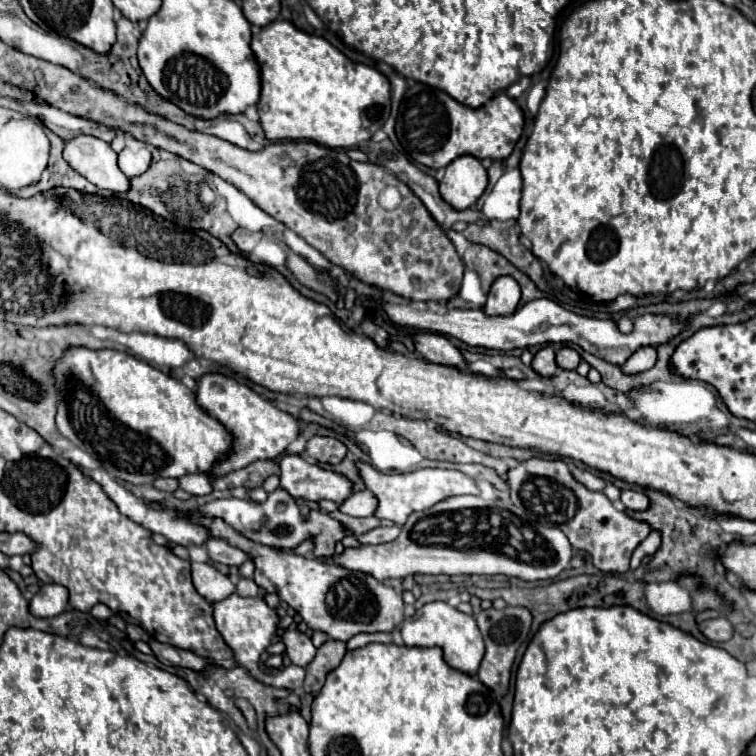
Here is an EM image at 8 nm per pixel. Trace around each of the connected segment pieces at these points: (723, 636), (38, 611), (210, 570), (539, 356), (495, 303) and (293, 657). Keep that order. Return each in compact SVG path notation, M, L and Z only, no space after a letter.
M725 616L701 622L699 630L711 642L725 642L725 640L729 640L733 636L733 626L731 626L731 622Z
M43 584L29 602L29 612L35 618L51 618L65 612L67 590L59 584Z
M193 562L191 568L193 568L193 584L205 600L219 602L235 592L235 584L227 576L217 572L211 564Z
M547 346L547 348L541 348L541 350L535 354L531 368L533 368L539 376L543 376L543 378L555 376L555 372L557 372L557 362L555 362L555 352L553 352L553 348L549 348L549 346Z
M503 276L493 282L493 286L487 294L487 304L483 310L489 316L507 316L507 314L515 312L519 298L521 298L519 284L511 276Z
M291 630L291 632L285 632L283 636L283 642L287 646L287 656L293 664L297 666L307 666L313 658L315 658L315 652L317 648L313 646L311 638L305 634L305 632L299 632L299 630Z

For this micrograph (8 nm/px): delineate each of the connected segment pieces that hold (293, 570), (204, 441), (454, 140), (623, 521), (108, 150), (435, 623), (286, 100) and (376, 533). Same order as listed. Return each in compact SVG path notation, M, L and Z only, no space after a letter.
M183 510L183 514L189 518L191 524L203 526L211 538L219 538L231 546L239 546L239 550L247 550L255 564L255 584L263 590L275 588L279 598L295 608L309 628L325 632L331 640L347 642L361 632L391 632L403 622L401 594L395 588L371 578L369 574L359 574L337 564L303 558L285 550L251 542L249 538L243 538L243 534L239 534L235 528L227 526L227 522L223 522L221 518L207 516L203 512L191 514L189 510Z
M73 346L67 348L63 352L63 356L55 362L51 376L55 378L55 390L57 390L57 428L59 432L69 438L77 448L85 450L87 454L91 454L97 462L101 462L101 466L119 480L131 482L131 484L153 484L155 478L181 478L185 474L207 474L215 460L221 460L229 448L231 448L231 434L225 430L223 424L219 424L215 418L211 418L207 412L203 412L197 404L195 404L195 394L185 388L179 380L175 380L169 374L163 374L161 370L153 368L151 364L147 364L145 360L139 360L135 356L131 356L129 352L121 352L121 350L91 350L91 348L83 348L83 346Z
M413 84L401 102L395 134L409 156L427 168L439 170L449 166L459 156L475 156L479 160L505 160L523 132L523 112L505 92L495 94L485 106L469 108L453 100L447 92L427 84Z
M529 458L519 460L507 472L507 486L515 506L523 508L533 522L541 526L555 526L563 530L575 550L591 556L593 566L601 572L623 574L629 570L629 558L633 550L649 536L651 528L645 522L637 522L627 514L613 508L609 498L601 492L591 492L579 484L563 460Z
M77 136L65 144L63 158L89 182L111 192L131 190L129 178L121 172L117 164L117 154L113 148L93 136Z
M431 602L415 612L413 618L401 624L401 638L407 646L439 646L445 654L445 662L463 672L475 676L479 670L479 662L483 660L483 636L475 626L475 618L459 612L447 602Z
M275 20L253 36L251 50L261 72L259 122L271 142L311 140L327 148L355 148L389 118L389 80L375 68L353 64L325 38Z
M389 526L389 528L373 528L365 534L355 534L355 538L361 542L361 544L385 544L385 542L393 542L397 536L399 536L399 526Z

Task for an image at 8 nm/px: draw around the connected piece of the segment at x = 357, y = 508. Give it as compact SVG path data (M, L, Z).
M363 490L363 492L351 494L351 498L345 498L345 500L339 504L339 510L341 510L343 514L355 516L355 518L367 518L367 516L373 516L375 506L377 506L375 496L373 496L369 490Z

